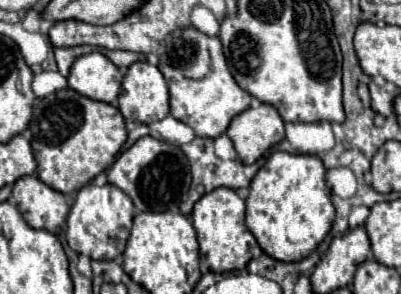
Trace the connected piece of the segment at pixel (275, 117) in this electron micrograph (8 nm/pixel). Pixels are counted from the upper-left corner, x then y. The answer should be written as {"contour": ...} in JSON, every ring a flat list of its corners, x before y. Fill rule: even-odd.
{"contour":[[261,102,237,114,225,134,233,140,241,162,253,164,261,158,263,152,283,140,283,118,275,106]]}

